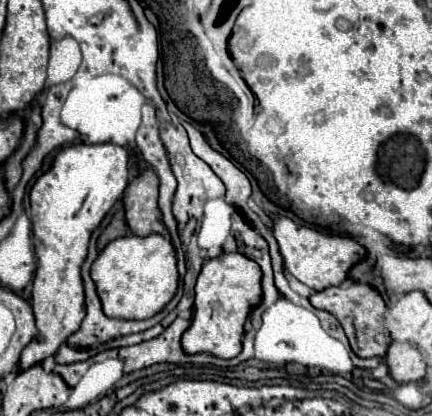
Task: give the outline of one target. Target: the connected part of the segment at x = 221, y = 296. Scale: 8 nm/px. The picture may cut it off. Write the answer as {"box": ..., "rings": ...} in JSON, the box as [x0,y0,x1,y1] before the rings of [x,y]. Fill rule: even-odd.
{"box":[181,252,263,358],"rings":[[[233,252],[207,260],[195,284],[195,312],[191,328],[183,334],[181,340],[183,350],[187,354],[207,352],[217,358],[235,358],[241,352],[247,314],[251,314],[251,306],[255,306],[255,302],[263,298],[261,280],[263,272],[259,264],[245,254]]]}

